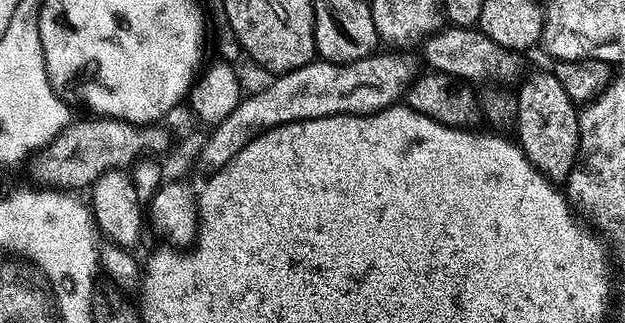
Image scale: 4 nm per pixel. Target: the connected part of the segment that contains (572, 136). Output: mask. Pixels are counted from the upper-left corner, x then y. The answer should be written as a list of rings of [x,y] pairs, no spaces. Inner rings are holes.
[[[554,71],[535,72],[517,88],[515,132],[519,147],[537,172],[552,182],[566,181],[579,159],[579,112]]]

